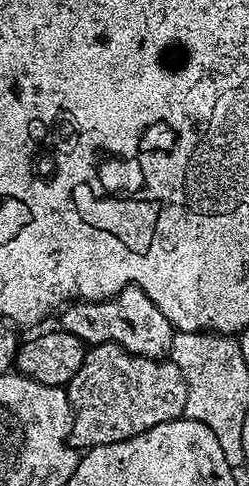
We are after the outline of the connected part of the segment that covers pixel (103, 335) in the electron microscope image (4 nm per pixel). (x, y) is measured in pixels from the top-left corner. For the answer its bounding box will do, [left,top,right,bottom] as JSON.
[61,285,176,359]

